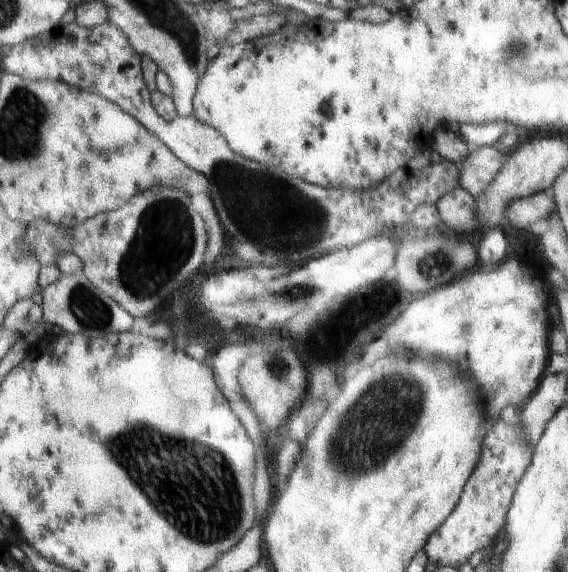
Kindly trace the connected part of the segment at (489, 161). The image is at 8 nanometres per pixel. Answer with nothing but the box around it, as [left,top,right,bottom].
[459,145,507,199]

